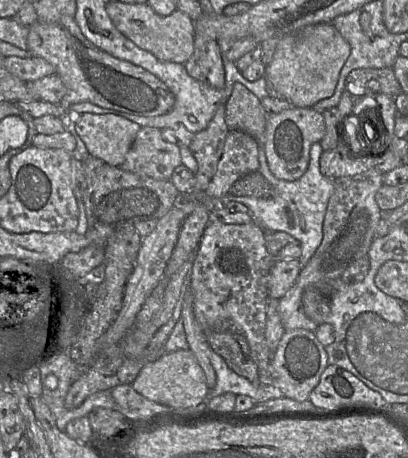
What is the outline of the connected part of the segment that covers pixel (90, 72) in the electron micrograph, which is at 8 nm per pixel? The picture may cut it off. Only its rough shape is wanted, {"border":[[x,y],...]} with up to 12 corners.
{"border":[[74,17],[29,26],[31,55],[80,102],[169,112],[159,78],[92,44]]}

